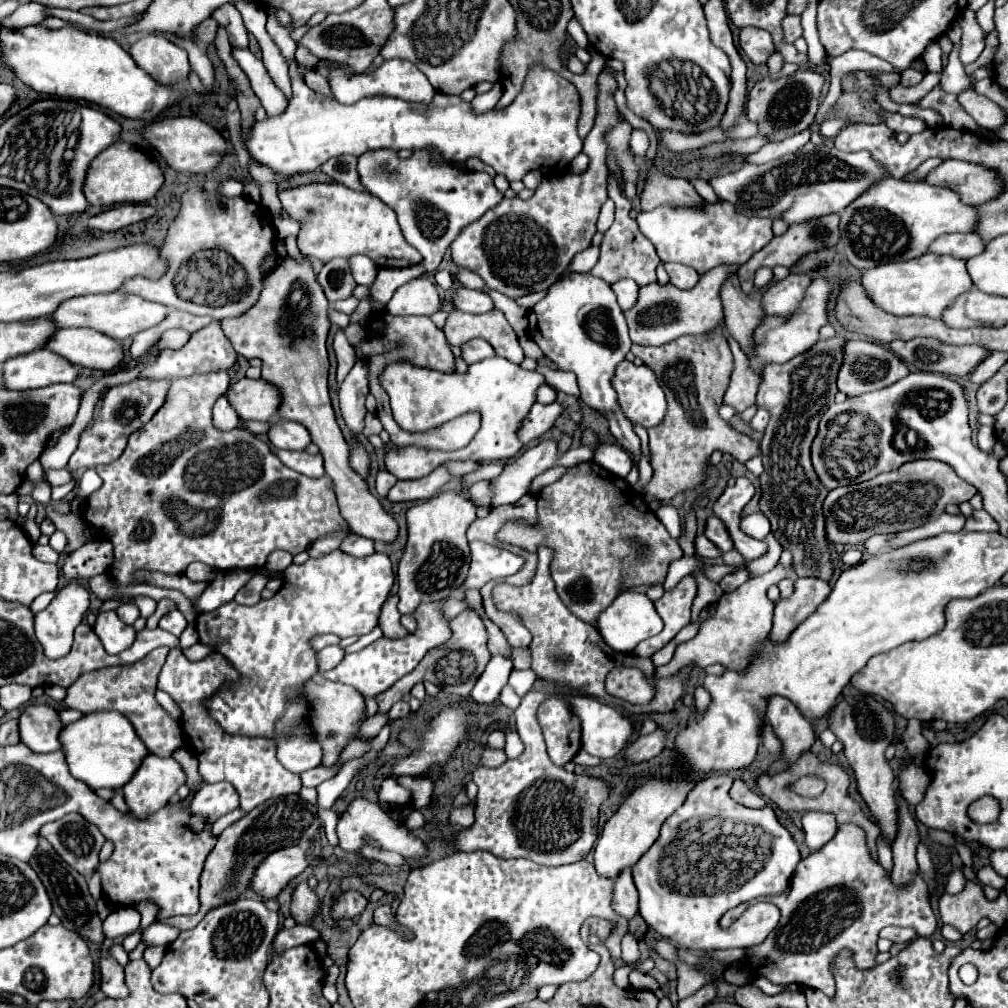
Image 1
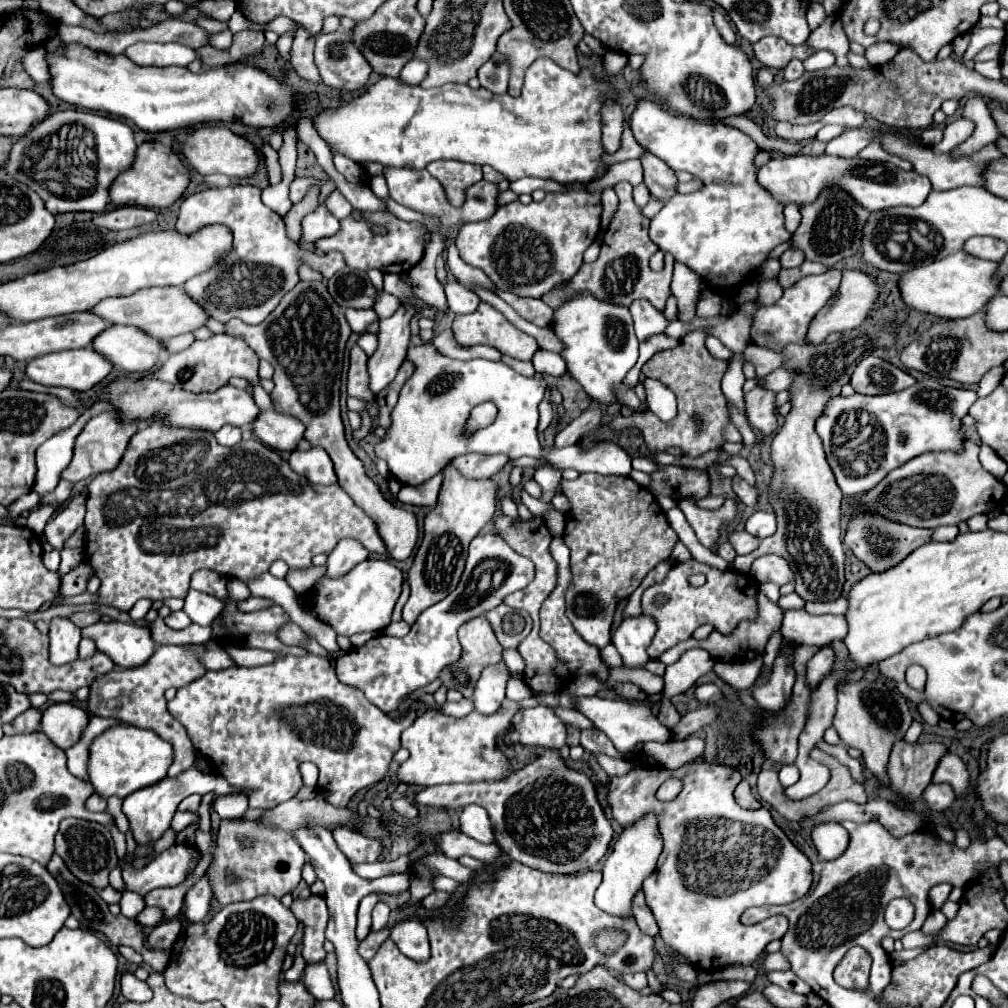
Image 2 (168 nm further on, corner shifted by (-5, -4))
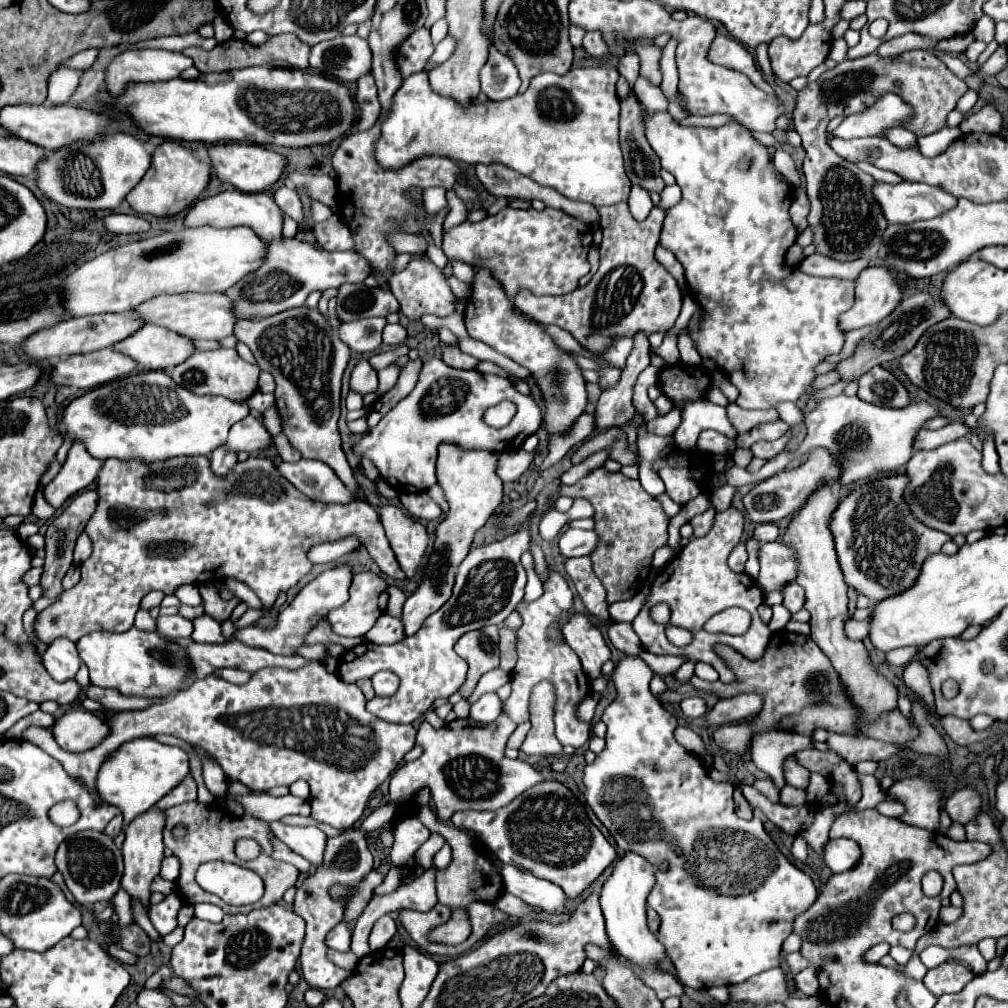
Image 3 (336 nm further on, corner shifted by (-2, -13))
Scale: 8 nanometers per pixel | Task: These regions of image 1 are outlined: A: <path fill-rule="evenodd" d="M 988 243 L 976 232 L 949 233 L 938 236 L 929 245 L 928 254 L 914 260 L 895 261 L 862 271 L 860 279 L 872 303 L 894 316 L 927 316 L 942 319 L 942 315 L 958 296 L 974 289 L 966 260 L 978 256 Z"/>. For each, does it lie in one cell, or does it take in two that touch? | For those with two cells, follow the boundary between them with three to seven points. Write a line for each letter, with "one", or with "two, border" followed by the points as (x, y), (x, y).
A: two, border (928, 253), (952, 255), (965, 261)

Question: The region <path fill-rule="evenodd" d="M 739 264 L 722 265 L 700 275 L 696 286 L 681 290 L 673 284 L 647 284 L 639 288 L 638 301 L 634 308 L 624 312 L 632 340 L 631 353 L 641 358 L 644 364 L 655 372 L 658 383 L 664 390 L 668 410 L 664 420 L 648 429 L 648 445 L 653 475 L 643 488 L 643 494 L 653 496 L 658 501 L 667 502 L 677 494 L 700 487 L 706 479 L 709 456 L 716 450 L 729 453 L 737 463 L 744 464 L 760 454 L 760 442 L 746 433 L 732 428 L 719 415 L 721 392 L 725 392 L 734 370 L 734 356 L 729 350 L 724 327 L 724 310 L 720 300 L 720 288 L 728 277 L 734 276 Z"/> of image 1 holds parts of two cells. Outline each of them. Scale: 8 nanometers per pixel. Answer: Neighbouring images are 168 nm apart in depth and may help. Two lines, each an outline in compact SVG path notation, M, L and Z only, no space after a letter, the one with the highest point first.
M739 264L722 265L700 275L696 286L681 290L673 284L647 284L639 288L634 308L624 312L632 345L658 347L683 335L708 335L724 327L724 310L720 300L720 288L728 277L734 276Z
M723 328L708 335L683 335L663 346L632 345L631 353L655 372L664 390L668 410L664 420L648 429L653 475L643 494L667 502L677 494L700 487L706 479L709 456L716 450L729 453L744 464L760 454L760 442L732 428L719 415L721 392L725 392L734 370L734 356Z

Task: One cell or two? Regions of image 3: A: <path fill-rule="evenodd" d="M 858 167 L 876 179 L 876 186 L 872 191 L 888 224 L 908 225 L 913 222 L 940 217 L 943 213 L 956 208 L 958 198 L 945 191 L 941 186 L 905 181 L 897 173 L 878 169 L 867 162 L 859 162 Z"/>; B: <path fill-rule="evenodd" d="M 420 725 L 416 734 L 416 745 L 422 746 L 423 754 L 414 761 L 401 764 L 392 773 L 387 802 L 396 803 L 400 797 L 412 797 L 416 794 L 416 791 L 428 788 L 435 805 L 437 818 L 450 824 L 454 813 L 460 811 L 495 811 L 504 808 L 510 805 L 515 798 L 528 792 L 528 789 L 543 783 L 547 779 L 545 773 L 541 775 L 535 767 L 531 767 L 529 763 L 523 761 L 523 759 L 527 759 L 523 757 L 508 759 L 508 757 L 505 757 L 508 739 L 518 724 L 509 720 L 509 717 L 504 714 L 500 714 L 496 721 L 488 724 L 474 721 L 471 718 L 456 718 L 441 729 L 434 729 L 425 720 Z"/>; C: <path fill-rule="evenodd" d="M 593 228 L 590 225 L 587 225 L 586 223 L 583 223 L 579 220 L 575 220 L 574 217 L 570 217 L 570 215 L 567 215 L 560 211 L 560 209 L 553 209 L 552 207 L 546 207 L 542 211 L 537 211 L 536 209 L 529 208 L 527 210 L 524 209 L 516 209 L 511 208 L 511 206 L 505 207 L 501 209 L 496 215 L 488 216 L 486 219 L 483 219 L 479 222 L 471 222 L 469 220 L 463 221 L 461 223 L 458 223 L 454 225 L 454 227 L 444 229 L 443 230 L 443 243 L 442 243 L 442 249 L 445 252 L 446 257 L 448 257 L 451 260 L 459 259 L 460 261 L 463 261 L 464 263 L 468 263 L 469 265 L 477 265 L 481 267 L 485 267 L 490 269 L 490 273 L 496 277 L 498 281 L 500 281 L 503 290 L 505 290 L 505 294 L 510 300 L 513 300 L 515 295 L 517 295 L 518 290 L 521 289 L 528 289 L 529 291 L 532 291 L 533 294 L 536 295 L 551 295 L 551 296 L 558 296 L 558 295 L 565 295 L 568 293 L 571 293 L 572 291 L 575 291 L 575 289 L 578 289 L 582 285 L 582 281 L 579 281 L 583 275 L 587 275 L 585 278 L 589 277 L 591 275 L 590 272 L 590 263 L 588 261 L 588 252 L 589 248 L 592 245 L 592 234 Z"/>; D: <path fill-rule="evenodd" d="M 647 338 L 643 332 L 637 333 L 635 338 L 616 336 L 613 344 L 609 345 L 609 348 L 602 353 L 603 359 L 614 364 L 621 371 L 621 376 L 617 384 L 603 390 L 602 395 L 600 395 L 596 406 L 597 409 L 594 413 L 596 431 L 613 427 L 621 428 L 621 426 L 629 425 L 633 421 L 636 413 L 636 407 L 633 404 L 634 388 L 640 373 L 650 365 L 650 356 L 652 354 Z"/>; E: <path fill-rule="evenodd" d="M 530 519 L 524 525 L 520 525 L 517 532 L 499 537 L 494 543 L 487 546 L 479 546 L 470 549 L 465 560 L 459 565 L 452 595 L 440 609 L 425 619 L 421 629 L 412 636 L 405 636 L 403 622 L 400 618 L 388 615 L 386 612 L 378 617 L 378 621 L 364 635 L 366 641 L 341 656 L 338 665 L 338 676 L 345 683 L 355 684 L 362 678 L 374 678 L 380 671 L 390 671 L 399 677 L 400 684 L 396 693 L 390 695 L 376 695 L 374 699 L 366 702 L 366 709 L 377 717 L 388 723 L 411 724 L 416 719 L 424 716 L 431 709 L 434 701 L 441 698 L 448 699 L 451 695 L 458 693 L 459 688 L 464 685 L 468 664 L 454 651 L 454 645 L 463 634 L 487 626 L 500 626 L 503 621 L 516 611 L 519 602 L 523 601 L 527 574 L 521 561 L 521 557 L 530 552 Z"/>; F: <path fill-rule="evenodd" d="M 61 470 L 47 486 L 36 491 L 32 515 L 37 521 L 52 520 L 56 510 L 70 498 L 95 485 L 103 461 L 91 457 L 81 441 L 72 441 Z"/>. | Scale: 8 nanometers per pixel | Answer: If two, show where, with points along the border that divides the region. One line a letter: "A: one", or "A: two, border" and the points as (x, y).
A: two, border (903, 180), (896, 183), (876, 182)
B: one
C: one
D: two, border (634, 338), (631, 351), (620, 370)
E: two, border (405, 637), (391, 644), (377, 644), (368, 639), (366, 640)
F: two, border (41, 489), (44, 500), (55, 510)

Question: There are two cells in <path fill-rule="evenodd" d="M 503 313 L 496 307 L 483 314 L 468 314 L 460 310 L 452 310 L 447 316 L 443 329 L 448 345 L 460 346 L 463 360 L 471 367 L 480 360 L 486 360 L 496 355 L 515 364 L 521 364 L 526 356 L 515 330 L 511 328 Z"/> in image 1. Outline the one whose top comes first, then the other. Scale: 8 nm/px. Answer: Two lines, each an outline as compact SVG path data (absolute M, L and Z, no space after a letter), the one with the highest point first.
M496 307L483 314L452 310L443 329L448 345L459 347L468 340L483 338L495 349L497 356L521 364L526 356L515 330L503 313Z
M483 338L468 340L461 345L462 358L467 364L473 367L474 363L496 356L495 349Z

